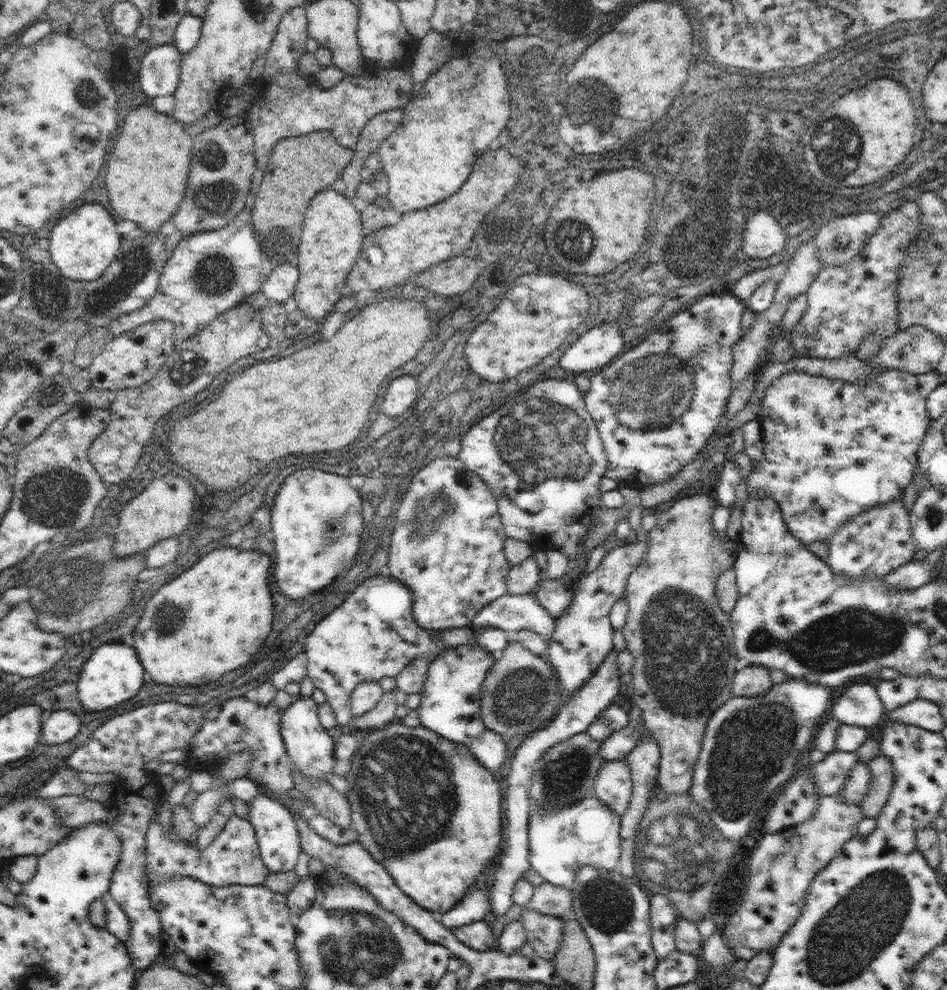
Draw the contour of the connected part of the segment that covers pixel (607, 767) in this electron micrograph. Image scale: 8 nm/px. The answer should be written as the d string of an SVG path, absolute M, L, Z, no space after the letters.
M627 758L606 761L599 770L593 786L593 796L604 801L614 815L621 818L631 801L633 784Z

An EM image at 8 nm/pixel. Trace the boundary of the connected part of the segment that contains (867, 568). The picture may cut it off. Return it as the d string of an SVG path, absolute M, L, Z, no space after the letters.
M901 498L879 504L866 512L853 516L841 526L831 540L826 540L829 548L827 565L834 574L843 574L850 578L863 576L885 577L891 570L912 561L917 551L909 521L909 512Z

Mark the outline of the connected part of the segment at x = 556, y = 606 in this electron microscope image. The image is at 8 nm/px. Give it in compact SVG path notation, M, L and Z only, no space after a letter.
M541 578L535 588L535 598L555 619L564 614L571 605L573 594L568 592L566 587L567 583L562 578Z

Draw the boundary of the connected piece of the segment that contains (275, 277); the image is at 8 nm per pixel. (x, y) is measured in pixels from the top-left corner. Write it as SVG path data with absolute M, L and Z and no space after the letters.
M294 264L276 265L261 286L261 291L267 298L284 302L293 296L298 281L299 268L296 268Z

